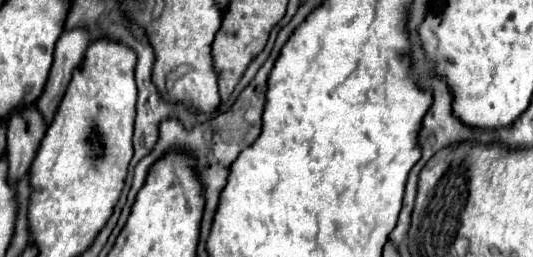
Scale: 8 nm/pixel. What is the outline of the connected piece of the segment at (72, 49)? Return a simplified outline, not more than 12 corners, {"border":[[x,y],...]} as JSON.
{"border":[[71,30],[57,40],[37,110],[47,124],[83,62],[89,36]]}

